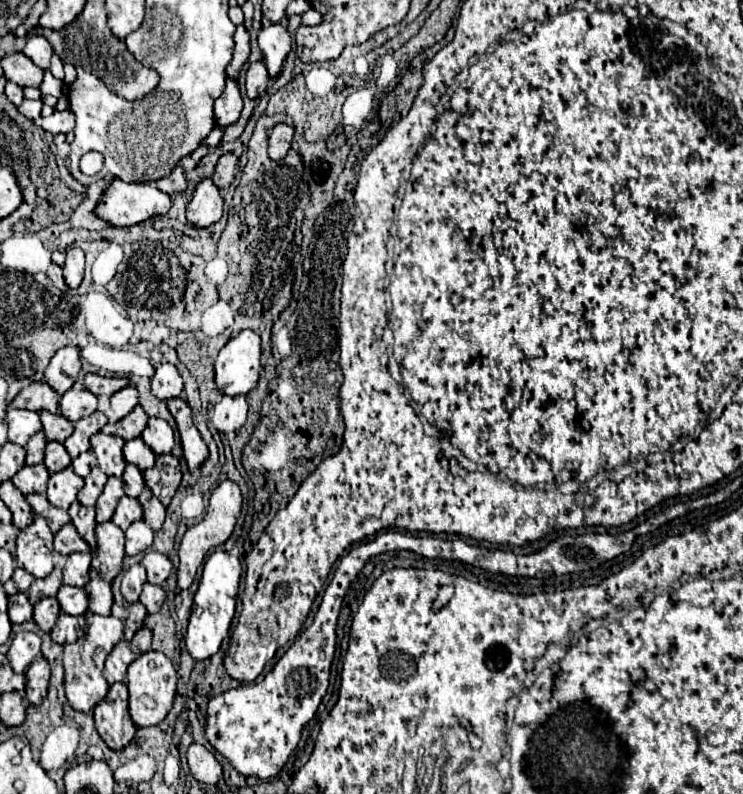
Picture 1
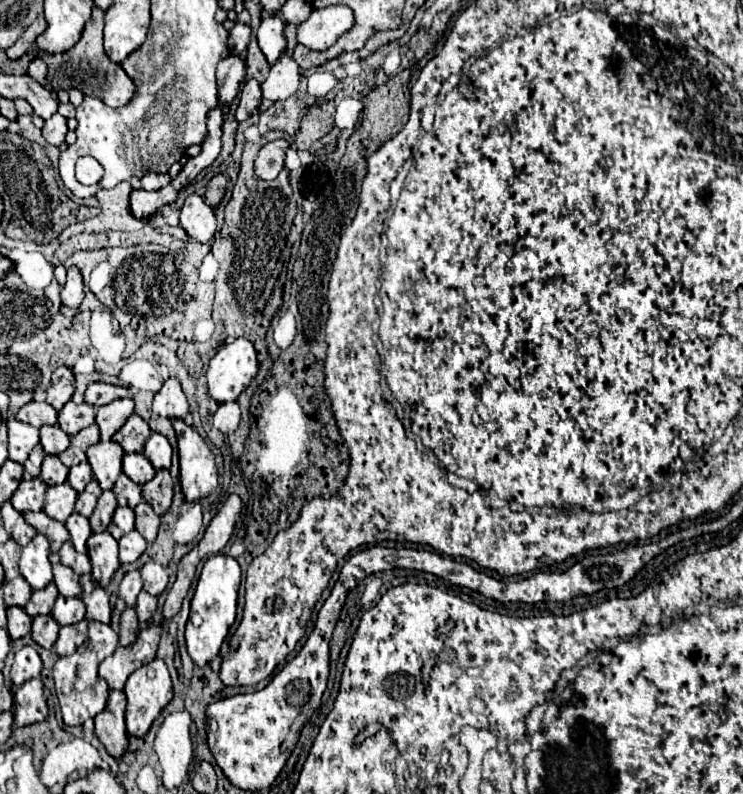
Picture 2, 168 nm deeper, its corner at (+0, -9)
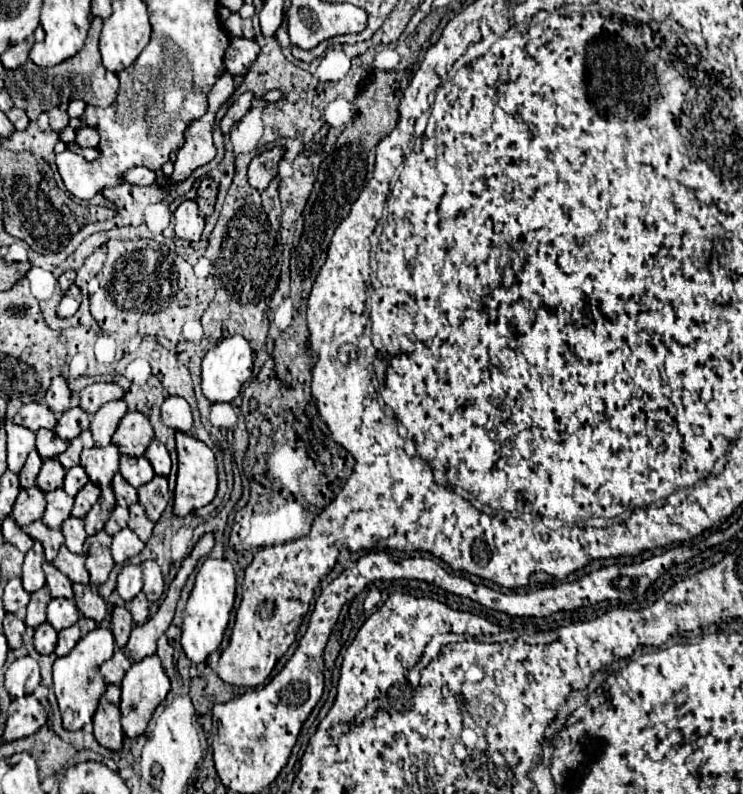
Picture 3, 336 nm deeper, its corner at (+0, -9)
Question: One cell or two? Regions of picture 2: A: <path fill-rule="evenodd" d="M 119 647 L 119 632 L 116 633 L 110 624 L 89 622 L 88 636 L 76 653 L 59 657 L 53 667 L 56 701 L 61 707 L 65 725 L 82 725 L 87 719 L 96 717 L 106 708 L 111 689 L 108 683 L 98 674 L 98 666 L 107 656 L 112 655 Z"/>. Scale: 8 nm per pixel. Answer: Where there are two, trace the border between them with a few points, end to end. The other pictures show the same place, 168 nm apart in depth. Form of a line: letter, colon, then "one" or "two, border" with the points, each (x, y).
A: one

